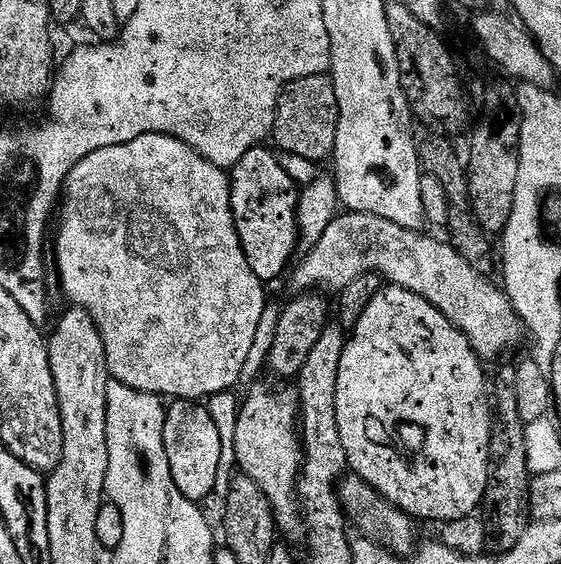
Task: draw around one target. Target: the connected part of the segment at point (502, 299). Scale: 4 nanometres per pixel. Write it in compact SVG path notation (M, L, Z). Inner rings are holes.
M350 212L337 214L334 222L326 226L326 234L318 238L318 246L307 249L304 261L300 265L295 265L291 273L292 284L297 289L297 293L304 294L309 290L323 290L325 293L339 294L343 288L350 286L358 274L376 272L389 285L405 288L430 302L453 324L459 332L470 342L470 346L476 351L476 355L481 361L496 360L499 356L507 354L511 348L516 348L520 344L522 337L522 325L514 306L508 301L508 296L504 293L503 287L496 288L489 280L483 276L458 250L454 250L452 245L443 239L435 240L432 236L424 236L420 232L411 232L394 222L386 222L386 218L378 218L369 212Z

